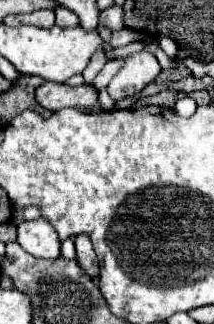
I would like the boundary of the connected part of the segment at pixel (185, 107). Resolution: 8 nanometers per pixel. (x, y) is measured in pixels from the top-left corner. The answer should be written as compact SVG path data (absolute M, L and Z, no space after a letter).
M182 97L182 99L176 101L174 111L176 111L178 115L182 115L182 117L190 117L190 115L194 115L194 111L196 111L196 103L194 103L192 97Z

